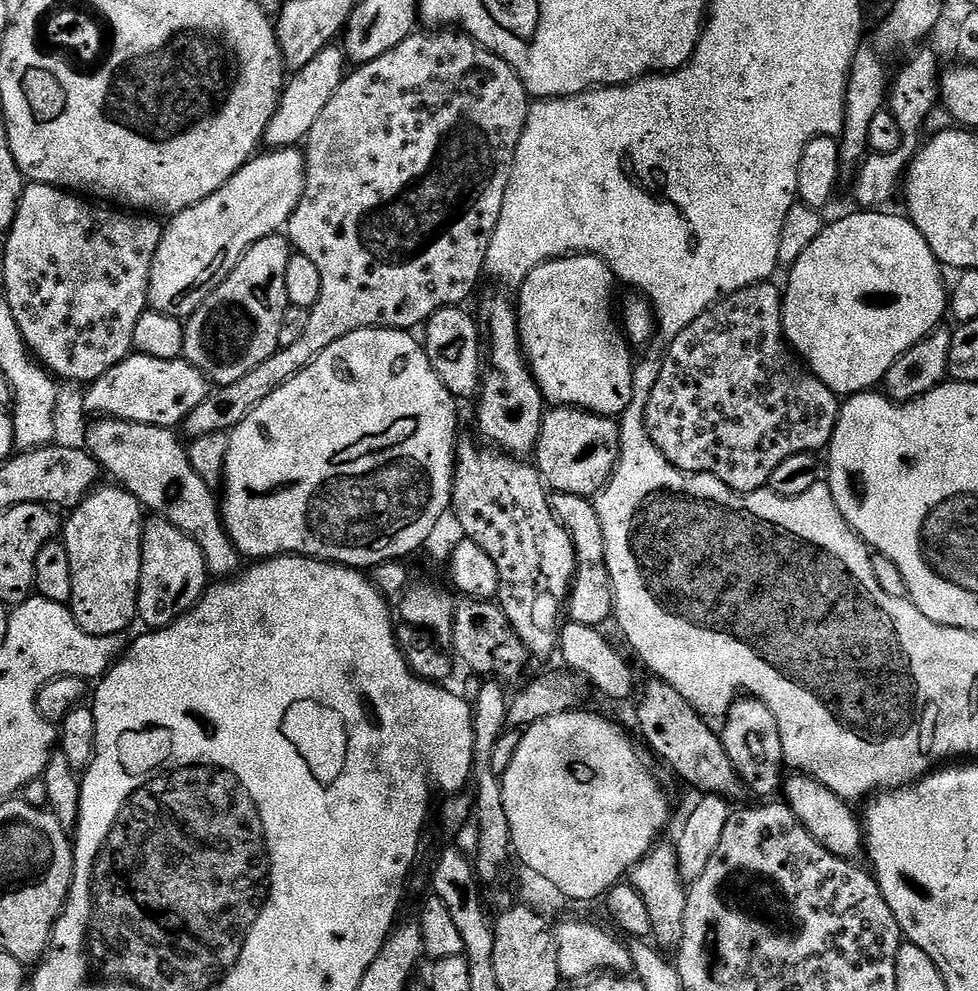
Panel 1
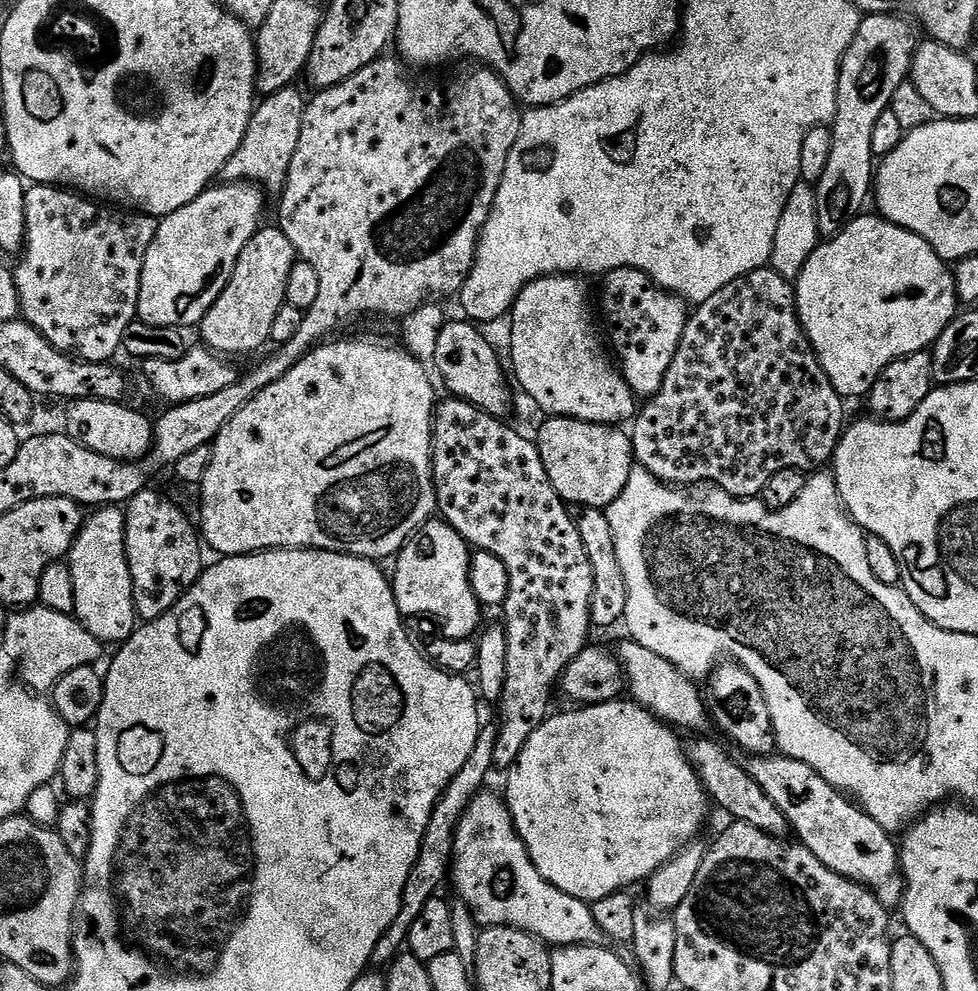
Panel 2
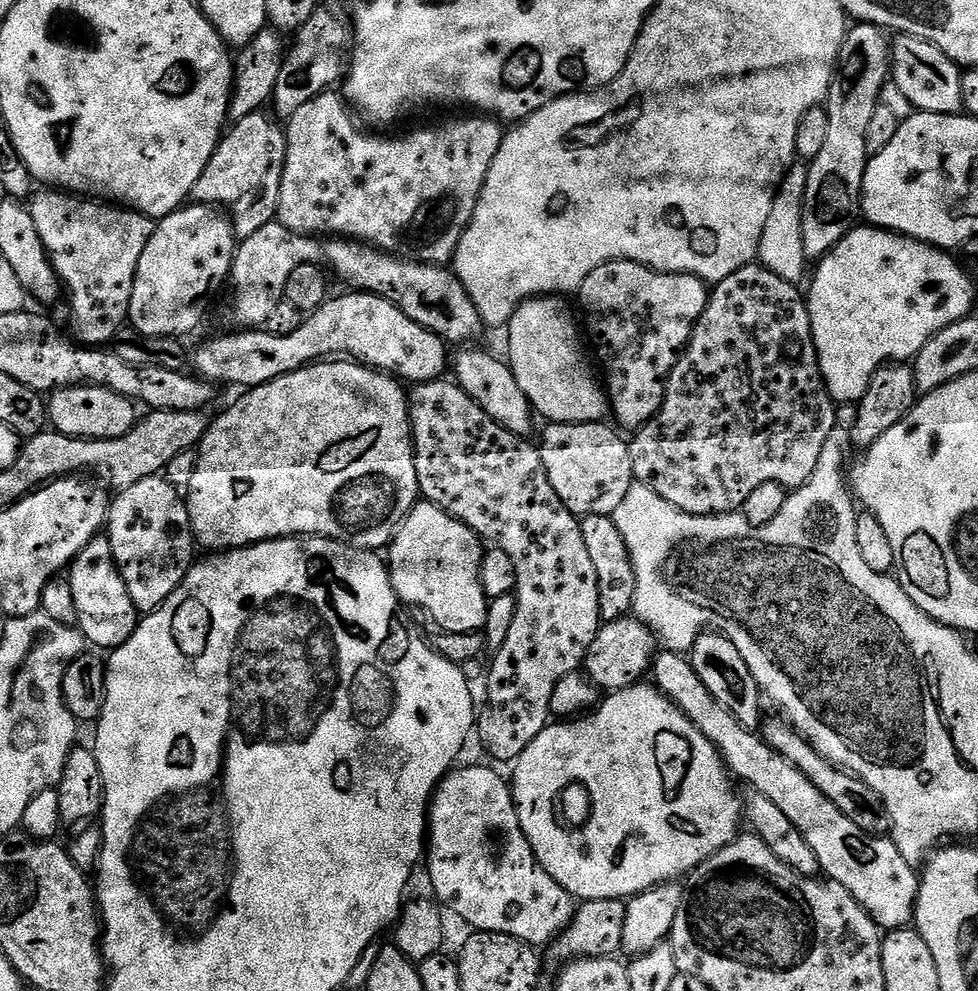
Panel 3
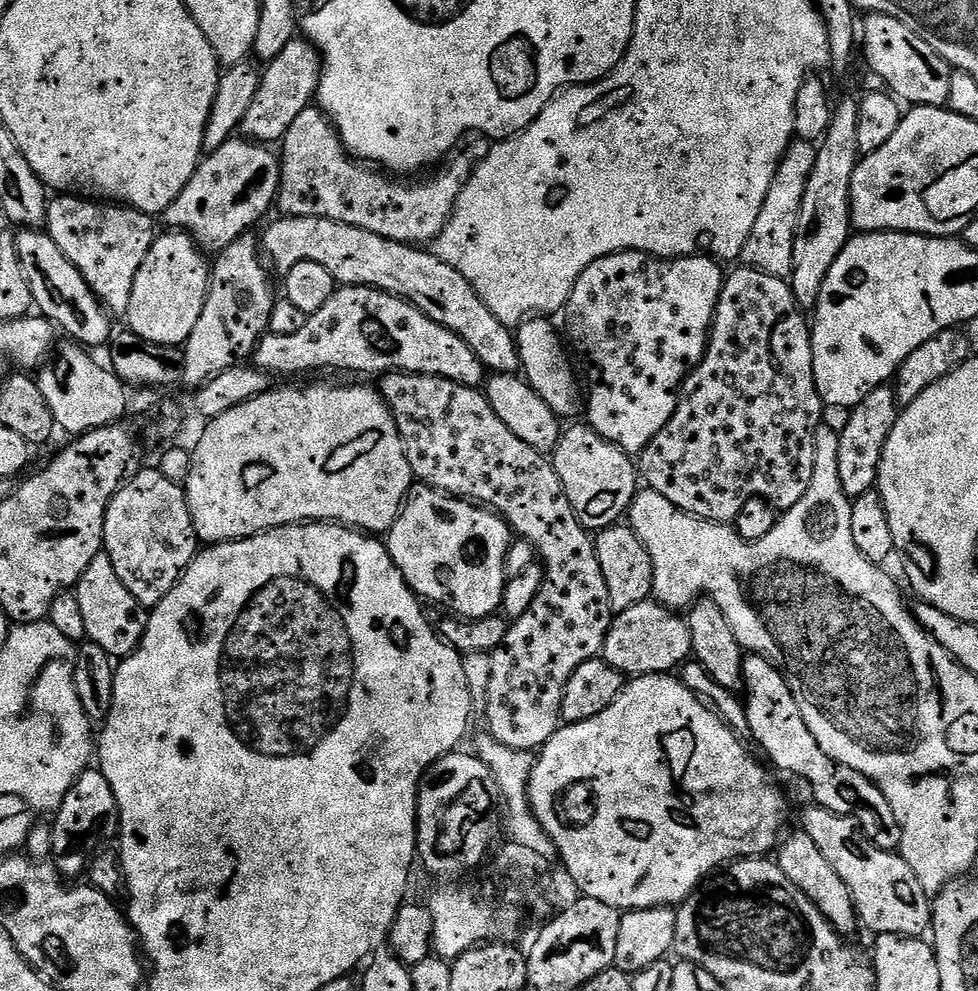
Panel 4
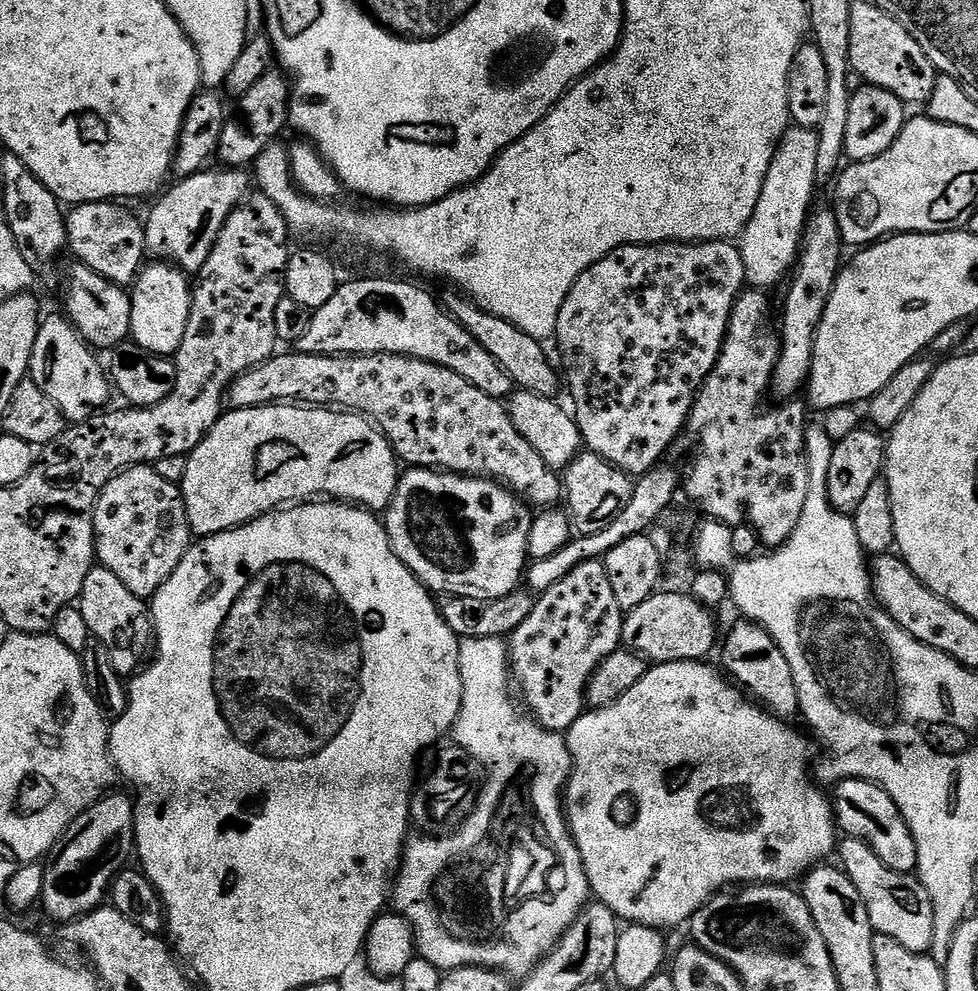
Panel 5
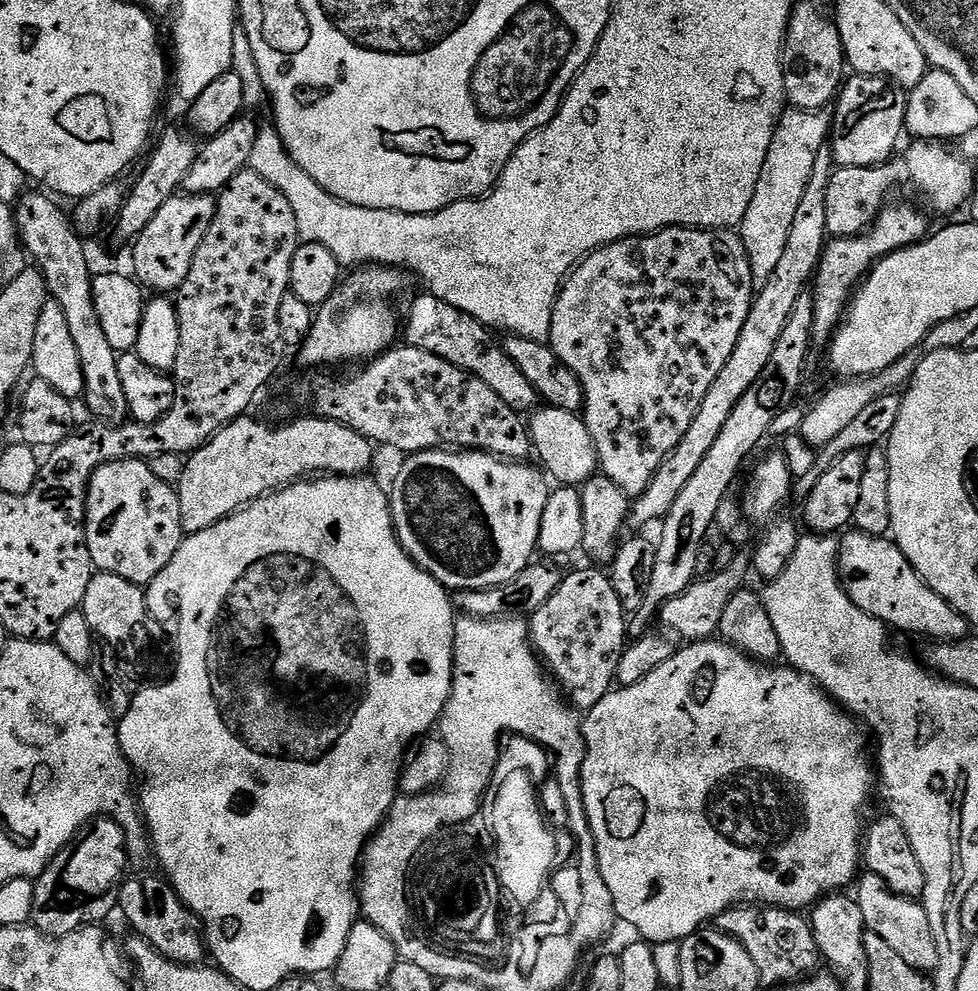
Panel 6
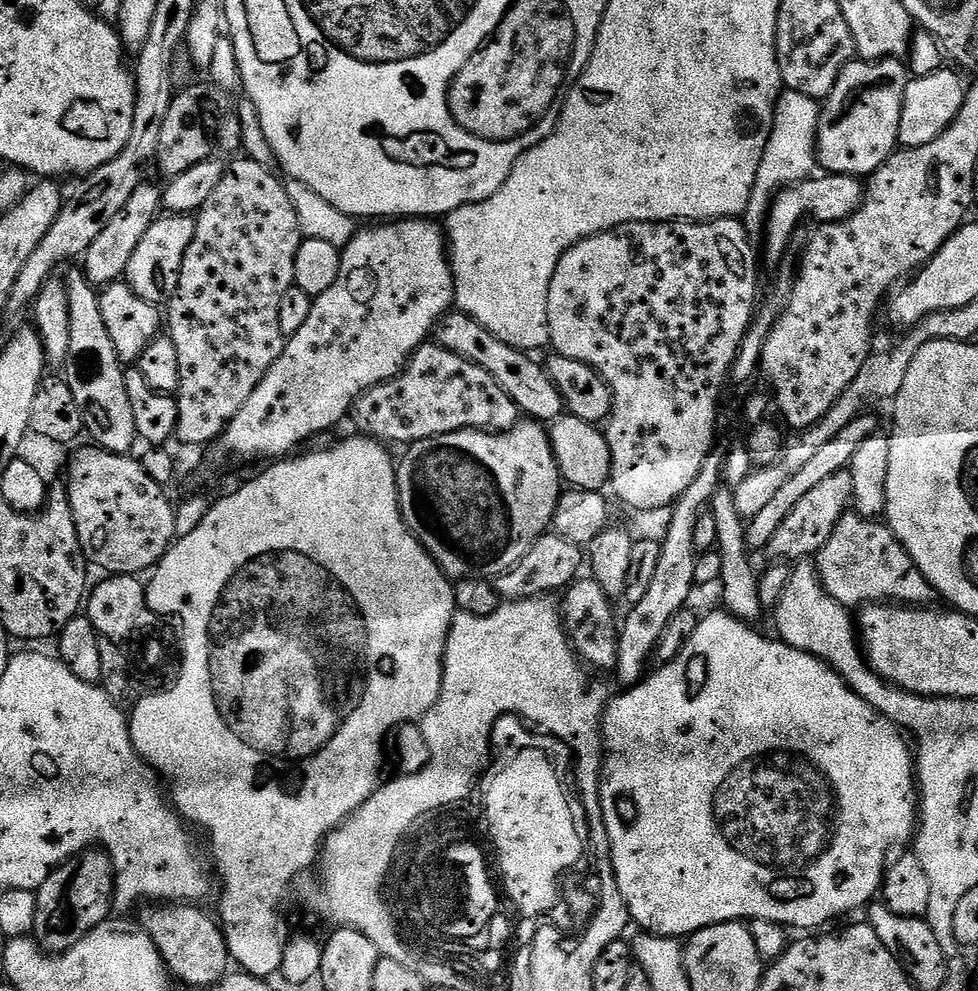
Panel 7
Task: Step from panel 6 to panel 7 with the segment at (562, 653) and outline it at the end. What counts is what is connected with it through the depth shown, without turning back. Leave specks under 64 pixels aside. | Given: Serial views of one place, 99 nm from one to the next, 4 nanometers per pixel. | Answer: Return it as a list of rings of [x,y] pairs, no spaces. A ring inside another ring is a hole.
[[[580,578],[569,584],[563,596],[562,623],[572,651],[589,669],[597,668],[600,672],[611,673],[616,667],[620,641],[618,616],[616,620],[616,612],[612,609],[613,597],[608,596],[602,586],[598,586],[598,582],[591,578]]]

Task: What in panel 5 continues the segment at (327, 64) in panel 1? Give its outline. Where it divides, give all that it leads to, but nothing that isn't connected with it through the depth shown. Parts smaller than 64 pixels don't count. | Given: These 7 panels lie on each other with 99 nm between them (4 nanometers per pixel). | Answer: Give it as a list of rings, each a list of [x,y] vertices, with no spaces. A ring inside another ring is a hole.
[[[220,166],[214,168],[177,179],[176,185],[172,189],[169,187],[155,201],[157,204],[148,220],[146,216],[143,221],[144,251],[153,261],[167,262],[185,274],[198,273],[202,266],[206,266],[206,258],[210,258],[210,250],[214,250],[214,242],[218,242],[218,234],[222,234],[222,226],[226,226],[226,218],[230,218],[234,209],[250,195],[247,171]]]

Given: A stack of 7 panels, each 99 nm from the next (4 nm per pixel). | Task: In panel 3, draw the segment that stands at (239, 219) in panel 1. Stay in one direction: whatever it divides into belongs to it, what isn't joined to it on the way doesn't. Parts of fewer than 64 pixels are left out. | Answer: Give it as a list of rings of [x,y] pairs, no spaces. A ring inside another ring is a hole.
[[[193,203],[164,217],[153,227],[150,242],[146,242],[146,250],[142,250],[142,258],[138,258],[134,294],[130,298],[128,311],[131,327],[141,332],[143,336],[173,338],[184,338],[187,332],[194,331],[208,312],[212,291],[219,286],[220,280],[227,281],[231,277],[232,259],[236,256],[237,247],[238,237],[231,219],[215,207]]]

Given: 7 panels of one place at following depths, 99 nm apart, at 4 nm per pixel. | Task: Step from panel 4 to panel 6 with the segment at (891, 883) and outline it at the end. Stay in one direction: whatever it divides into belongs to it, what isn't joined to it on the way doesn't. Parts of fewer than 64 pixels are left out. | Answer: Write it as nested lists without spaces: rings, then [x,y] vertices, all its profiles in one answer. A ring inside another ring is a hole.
[[[871,874],[861,875],[855,888],[854,899],[862,910],[867,931],[878,934],[878,938],[882,938],[882,942],[887,942],[909,966],[914,966],[914,970],[931,974],[941,967],[942,957],[938,954],[938,946],[934,946],[930,918],[926,918],[926,910],[920,900],[894,894],[890,886],[882,882],[882,878]]]

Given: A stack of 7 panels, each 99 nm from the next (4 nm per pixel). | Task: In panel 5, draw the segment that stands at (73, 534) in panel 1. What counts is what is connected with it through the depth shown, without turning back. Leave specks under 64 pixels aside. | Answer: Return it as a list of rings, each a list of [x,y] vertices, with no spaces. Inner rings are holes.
[[[93,566],[90,574],[86,574],[86,586],[82,586],[78,607],[82,618],[86,618],[86,626],[93,637],[96,636],[105,653],[112,656],[111,667],[128,668],[140,659],[145,659],[143,651],[145,642],[153,642],[154,625],[150,615],[150,608],[141,597],[130,594],[126,586],[115,574],[110,574],[102,566]]]

